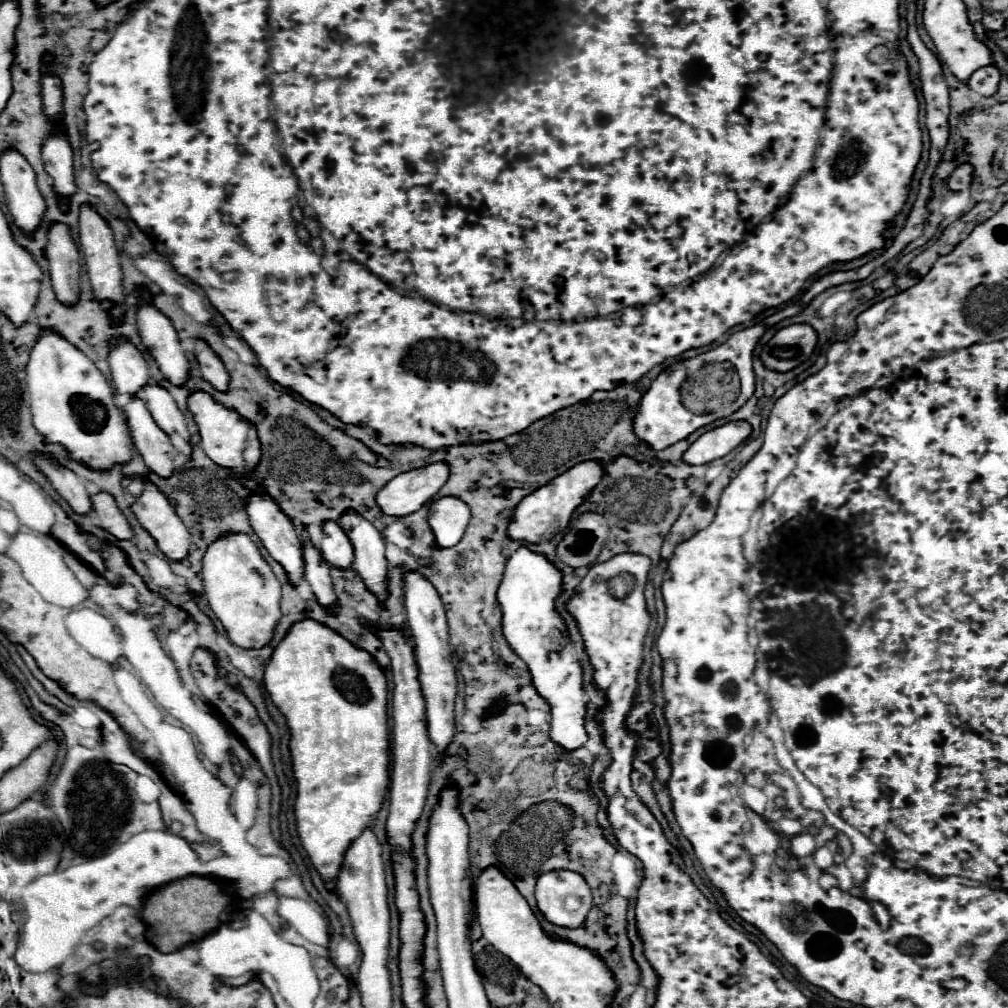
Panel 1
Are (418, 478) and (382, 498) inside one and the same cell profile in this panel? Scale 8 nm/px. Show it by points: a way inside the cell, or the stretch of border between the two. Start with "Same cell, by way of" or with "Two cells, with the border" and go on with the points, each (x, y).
Same cell, by way of (399, 485)

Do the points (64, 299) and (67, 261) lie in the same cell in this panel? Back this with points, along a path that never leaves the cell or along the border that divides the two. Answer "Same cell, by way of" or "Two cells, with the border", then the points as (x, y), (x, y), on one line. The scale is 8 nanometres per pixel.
Same cell, by way of (62, 280)

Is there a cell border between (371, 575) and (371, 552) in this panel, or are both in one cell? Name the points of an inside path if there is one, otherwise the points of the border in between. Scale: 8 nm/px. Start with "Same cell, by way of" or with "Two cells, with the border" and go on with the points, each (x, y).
Same cell, by way of (374, 564)

